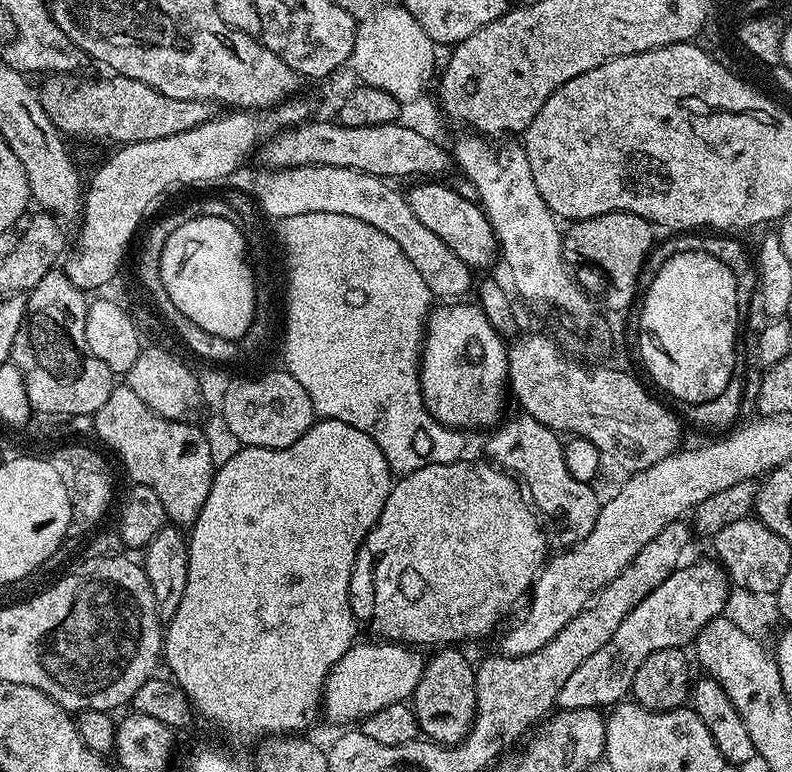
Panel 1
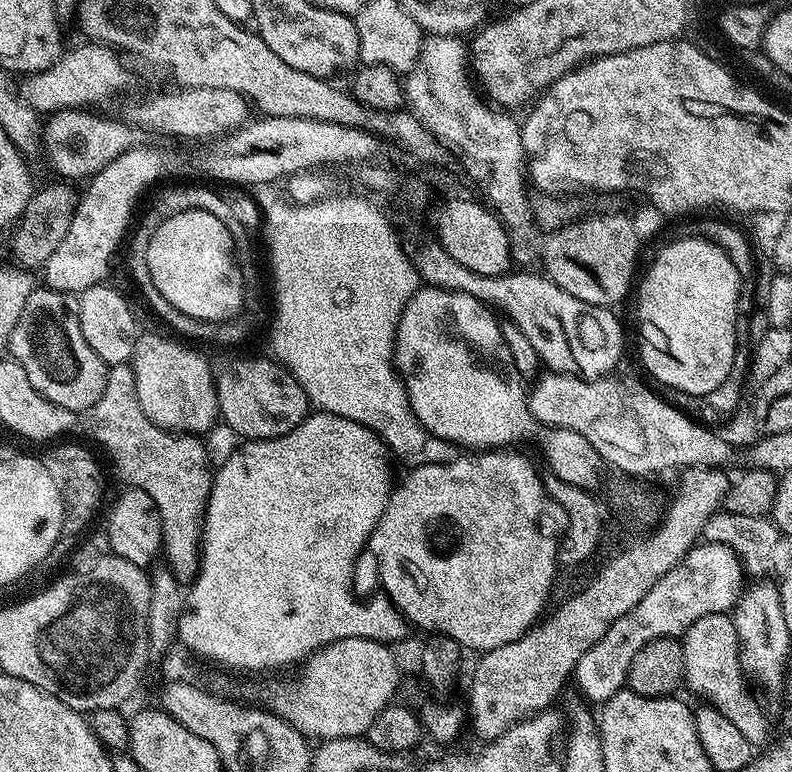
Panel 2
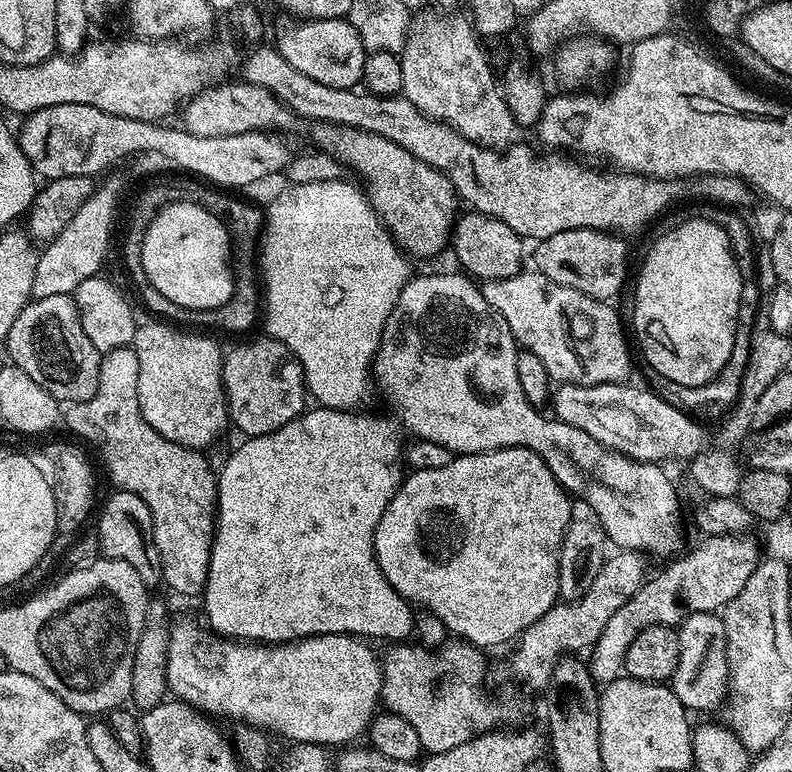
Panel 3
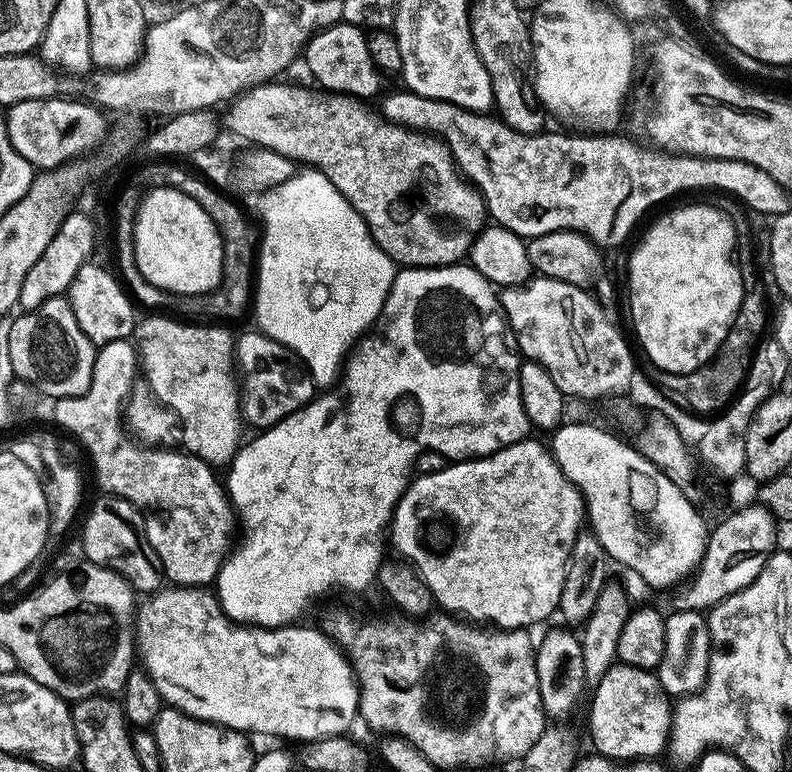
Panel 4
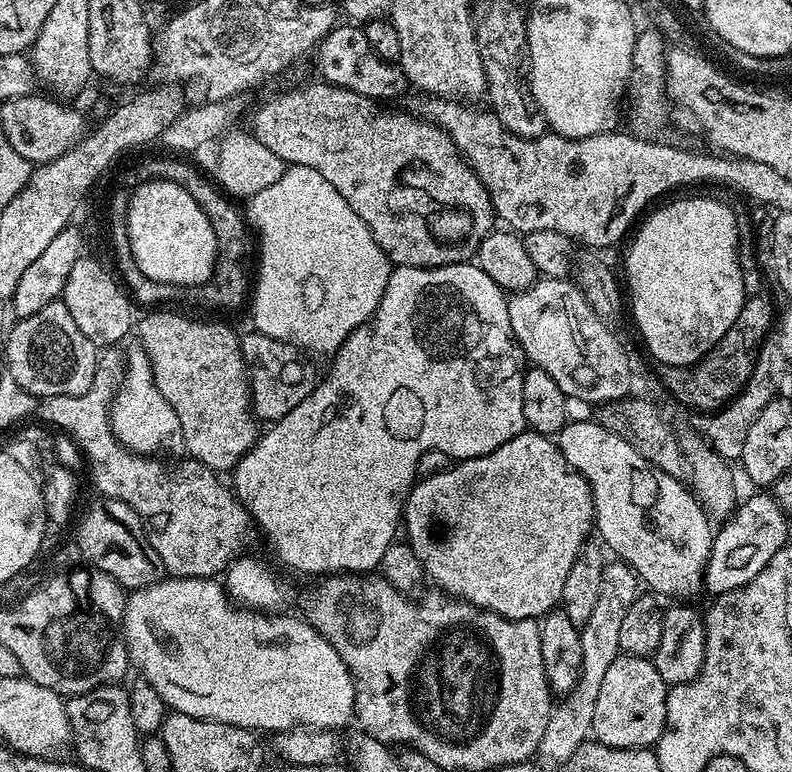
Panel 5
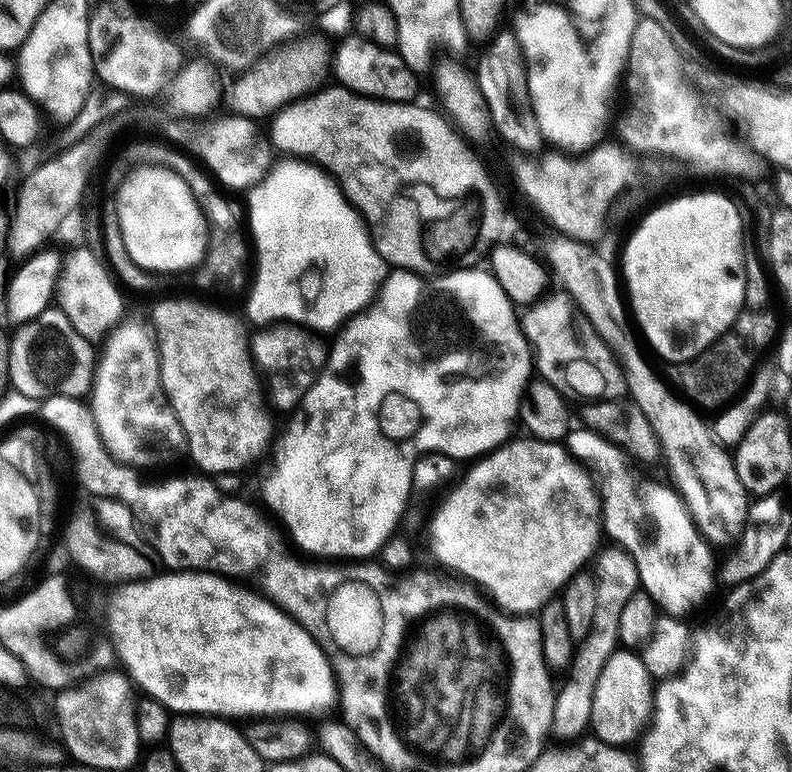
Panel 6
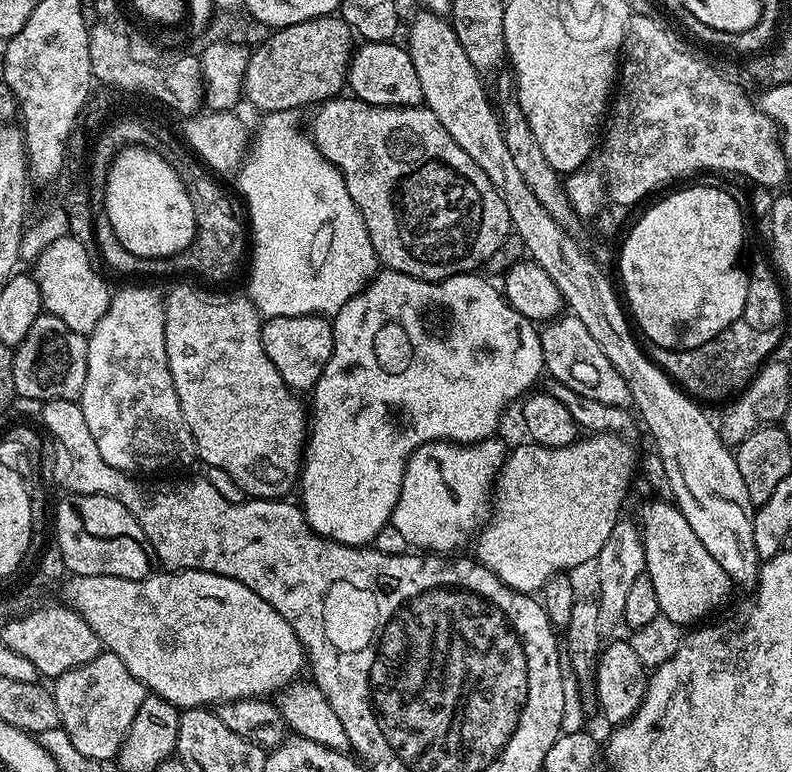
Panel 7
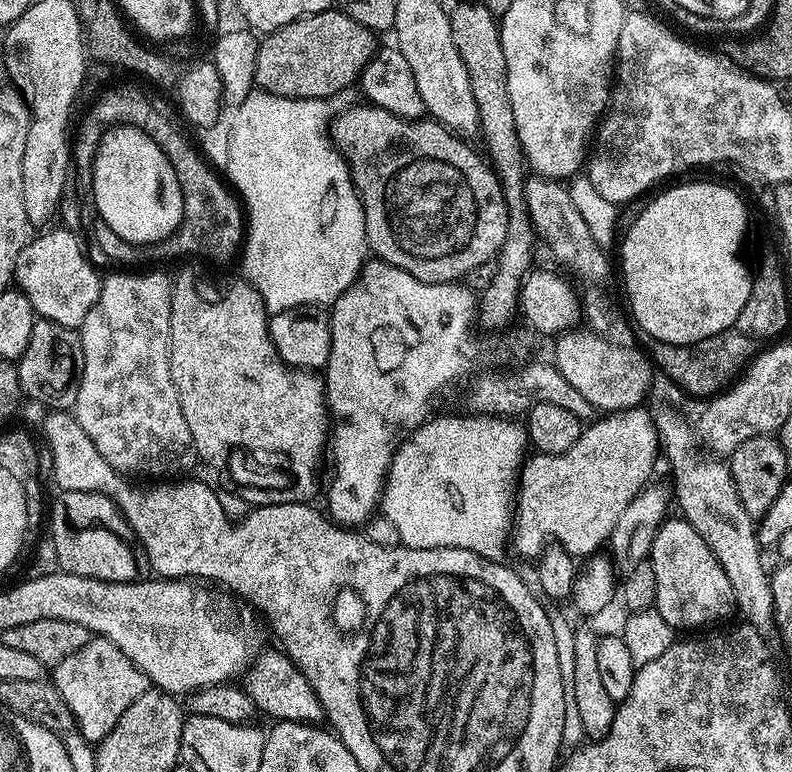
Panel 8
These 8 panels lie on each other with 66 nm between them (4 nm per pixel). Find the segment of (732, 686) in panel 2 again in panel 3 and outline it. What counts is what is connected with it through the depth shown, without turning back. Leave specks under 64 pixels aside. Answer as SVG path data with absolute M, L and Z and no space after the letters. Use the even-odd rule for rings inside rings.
M715 612L690 614L678 626L678 666L670 681L672 693L685 708L696 712L719 709L728 694L728 647L724 621Z

